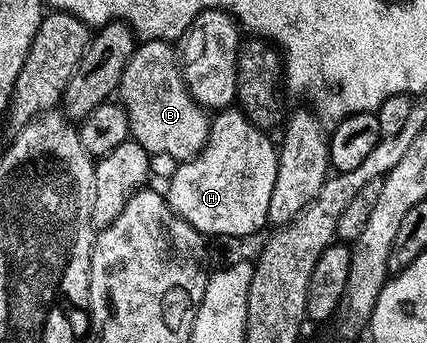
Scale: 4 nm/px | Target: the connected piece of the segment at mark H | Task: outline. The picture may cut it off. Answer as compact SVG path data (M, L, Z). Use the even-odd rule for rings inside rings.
M232 106L214 113L205 146L192 158L184 160L166 181L167 204L185 222L189 222L204 237L251 236L268 227L269 197L273 195L273 182L277 182L279 154L276 145L264 129L258 128L244 112Z

